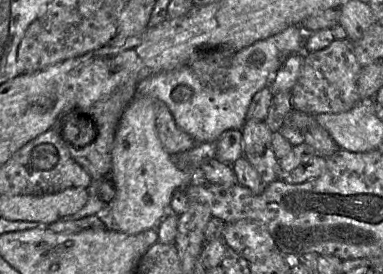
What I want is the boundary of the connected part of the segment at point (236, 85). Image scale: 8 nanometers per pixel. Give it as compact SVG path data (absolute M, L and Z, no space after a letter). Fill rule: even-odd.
M292 25L236 52L228 69L226 81L220 87L208 86L189 66L184 66L142 80L137 85L136 95L163 101L170 110L176 125L191 135L198 144L214 143L227 130L242 130L254 95L269 85L289 56L303 52L306 37L306 30L302 26ZM255 52L264 54L264 60L259 67L254 67L249 63L250 56Z

